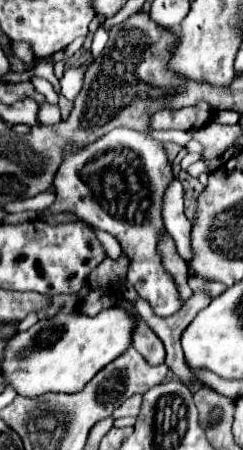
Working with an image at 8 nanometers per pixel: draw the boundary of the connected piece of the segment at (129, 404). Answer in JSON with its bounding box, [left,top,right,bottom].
[113,395,141,419]

